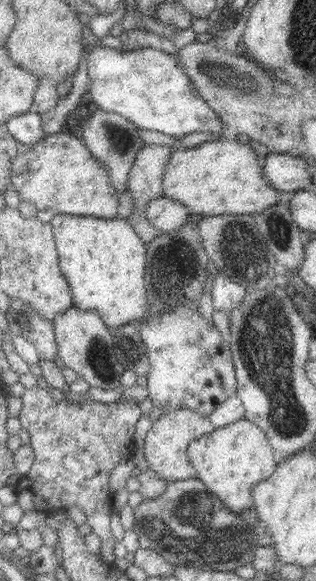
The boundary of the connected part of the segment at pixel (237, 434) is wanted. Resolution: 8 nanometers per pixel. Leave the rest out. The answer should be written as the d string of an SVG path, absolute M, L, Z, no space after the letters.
M246 418L195 439L189 454L208 489L239 514L256 507L254 487L270 479L281 465L269 435L257 423Z

